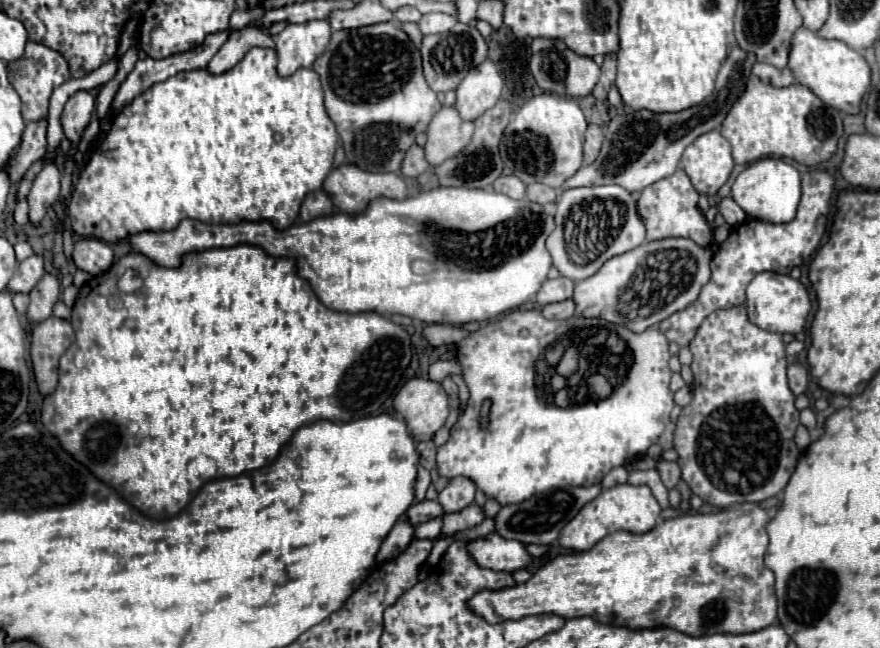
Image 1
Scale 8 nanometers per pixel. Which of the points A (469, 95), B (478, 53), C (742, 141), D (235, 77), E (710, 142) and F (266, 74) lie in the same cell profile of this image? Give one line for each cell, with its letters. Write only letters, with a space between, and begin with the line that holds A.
A
B
C
D F
E

